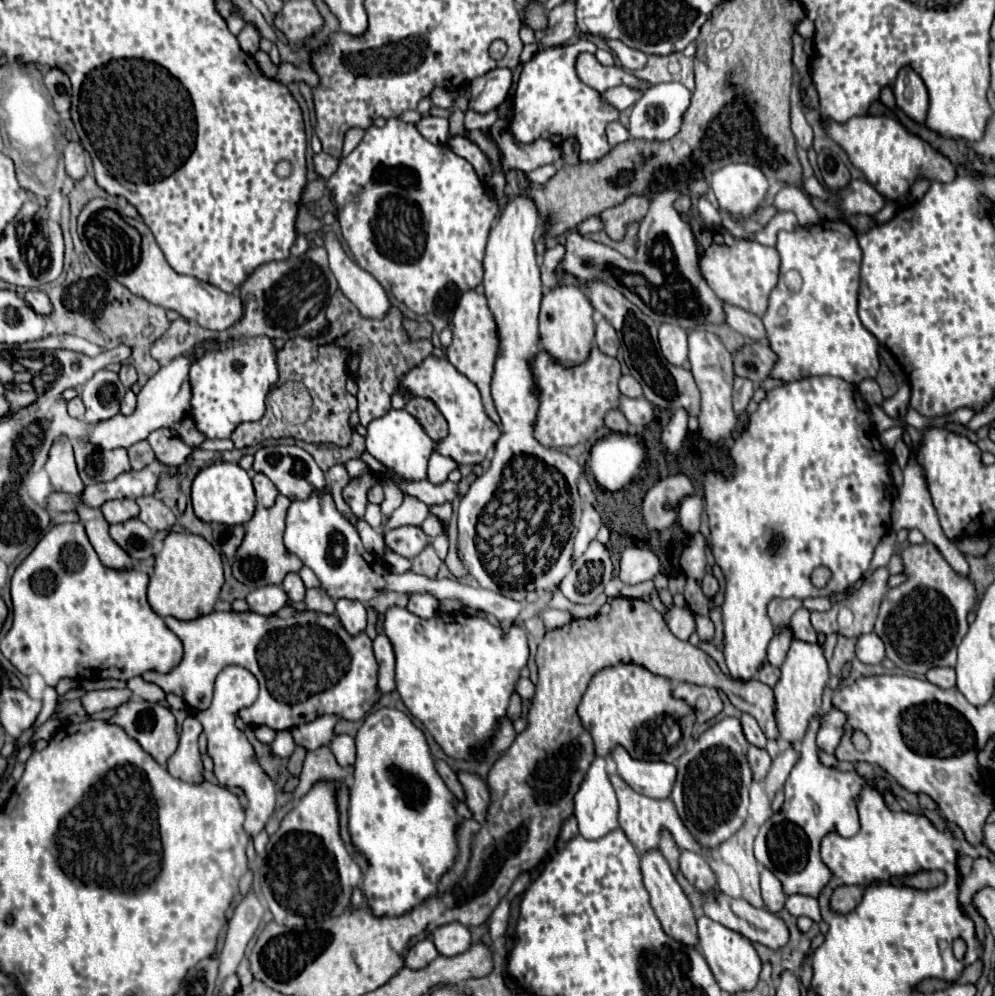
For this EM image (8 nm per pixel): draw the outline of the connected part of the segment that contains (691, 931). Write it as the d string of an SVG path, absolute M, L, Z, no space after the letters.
M652 848L648 852L642 852L640 854L640 872L642 872L642 882L644 882L644 888L648 890L650 894L650 904L652 904L652 910L656 912L664 932L668 936L672 936L674 940L678 942L684 942L684 944L690 944L690 946L696 946L698 942L698 930L696 930L696 916L692 912L692 906L686 898L686 894L682 892L680 884L676 882L668 862L664 860L662 852Z

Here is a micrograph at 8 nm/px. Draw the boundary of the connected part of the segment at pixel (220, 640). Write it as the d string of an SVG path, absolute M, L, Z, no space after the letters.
M310 610L288 614L292 616L280 618L278 614L272 614L268 618L256 612L212 612L190 622L164 618L166 626L184 644L184 660L168 674L146 672L142 678L160 686L166 694L172 692L176 696L182 696L190 708L206 710L212 700L212 684L216 674L228 664L240 664L250 672L256 672L256 678L260 682L260 698L250 708L242 710L242 720L250 728L268 726L272 730L288 730L292 726L312 722L316 716L324 714L338 714L344 720L362 720L380 698L380 692L376 688L378 664L372 652L372 640L364 632L352 638L334 614L326 616Z

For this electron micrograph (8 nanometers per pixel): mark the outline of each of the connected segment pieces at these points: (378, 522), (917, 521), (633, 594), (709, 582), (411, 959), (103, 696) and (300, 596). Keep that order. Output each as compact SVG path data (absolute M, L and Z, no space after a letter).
M368 504L368 506L366 506L364 520L366 520L372 528L380 528L380 526L382 526L382 512L380 512L380 506L378 506L378 504Z
M914 452L904 468L904 482L902 482L902 488L900 488L900 496L898 496L898 504L892 504L892 528L898 532L898 530L912 530L912 528L918 528L928 542L936 544L942 552L942 556L948 560L948 564L964 578L968 578L968 562L964 560L964 554L954 546L954 542L950 542L942 528L940 528L940 522L938 522L938 514L936 514L936 508L932 504L932 498L930 498L930 492L928 492L928 484L924 480L924 468L922 464L916 460Z
M648 580L648 582L642 582L642 584L624 586L620 594L622 594L622 596L626 596L626 598L646 598L652 590L654 590L654 582L652 582L652 580Z
M706 574L706 576L704 576L701 586L702 591L708 598L713 598L720 588L718 580L714 578L712 574Z
M426 936L424 940L416 942L408 956L406 956L406 966L410 966L412 970L420 970L424 966L428 966L434 958L438 958L438 952L436 952L436 946L432 944L432 936Z
M124 688L124 690L94 690L94 692L86 692L80 698L80 702L88 714L96 714L106 708L118 708L120 704L128 702L130 696L132 696L132 692L128 688Z
M288 574L282 582L282 588L286 592L286 596L290 598L290 602L302 602L304 600L304 592L306 592L306 586L302 582L302 578L298 574Z

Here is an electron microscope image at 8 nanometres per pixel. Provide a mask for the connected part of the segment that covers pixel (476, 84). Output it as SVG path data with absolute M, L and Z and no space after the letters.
M494 68L484 76L472 80L472 96L470 108L476 112L490 112L498 108L512 86L512 72L510 68Z

